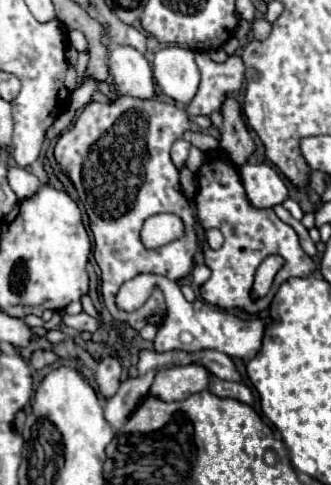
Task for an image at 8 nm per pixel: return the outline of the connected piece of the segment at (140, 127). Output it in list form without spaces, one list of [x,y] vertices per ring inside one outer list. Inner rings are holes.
[[[196,51],[196,65],[200,69],[202,83],[196,97],[190,101],[188,111],[158,99],[142,101],[126,95],[120,95],[110,103],[90,101],[76,119],[74,127],[64,131],[54,147],[54,159],[70,177],[90,219],[94,259],[102,271],[100,289],[104,305],[116,321],[126,323],[136,331],[148,323],[160,327],[166,319],[166,303],[162,299],[162,291],[156,287],[148,297],[148,303],[134,313],[120,311],[114,297],[122,281],[140,273],[154,273],[180,281],[192,271],[194,255],[198,251],[196,211],[180,189],[180,173],[170,159],[170,147],[188,129],[188,115],[210,115],[220,111],[226,93],[236,93],[240,89],[246,69],[240,55],[230,55],[224,63],[214,63],[204,51]],[[156,213],[176,213],[182,217],[186,233],[182,239],[168,245],[146,249],[140,241],[140,229],[146,217]]]

